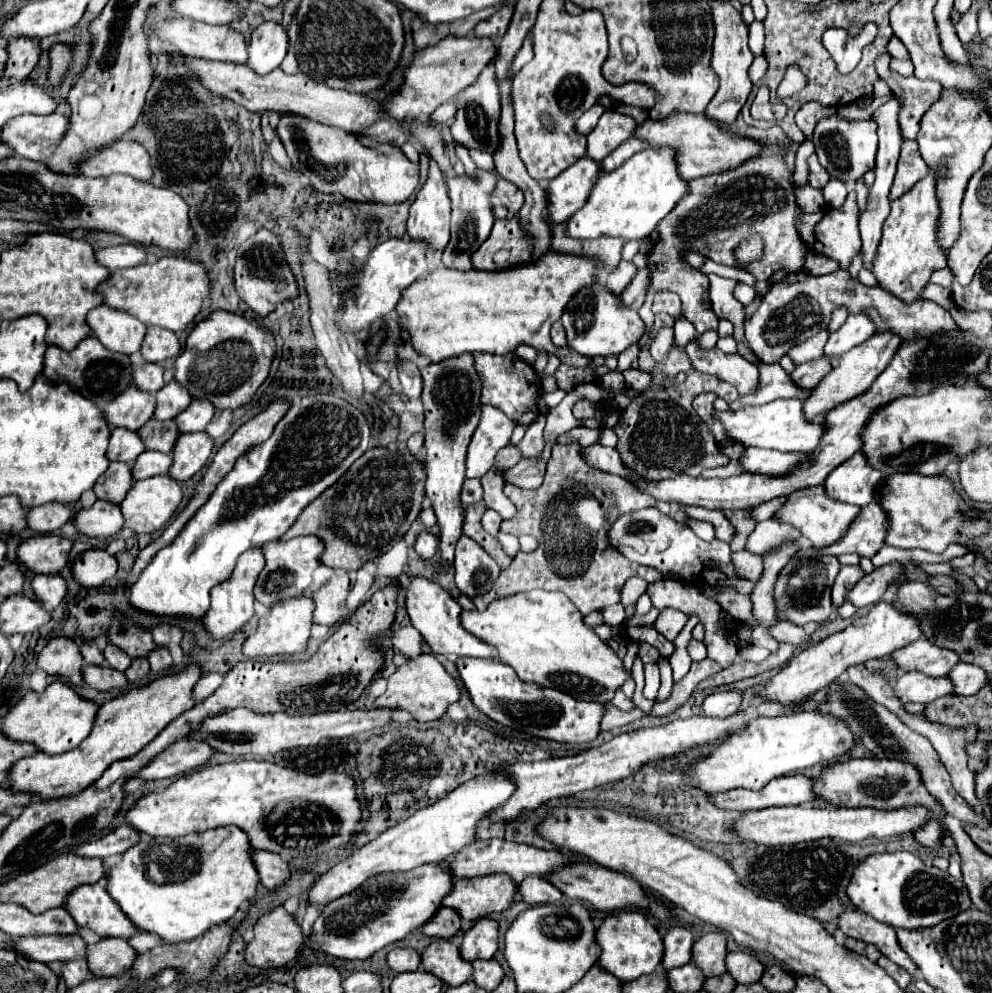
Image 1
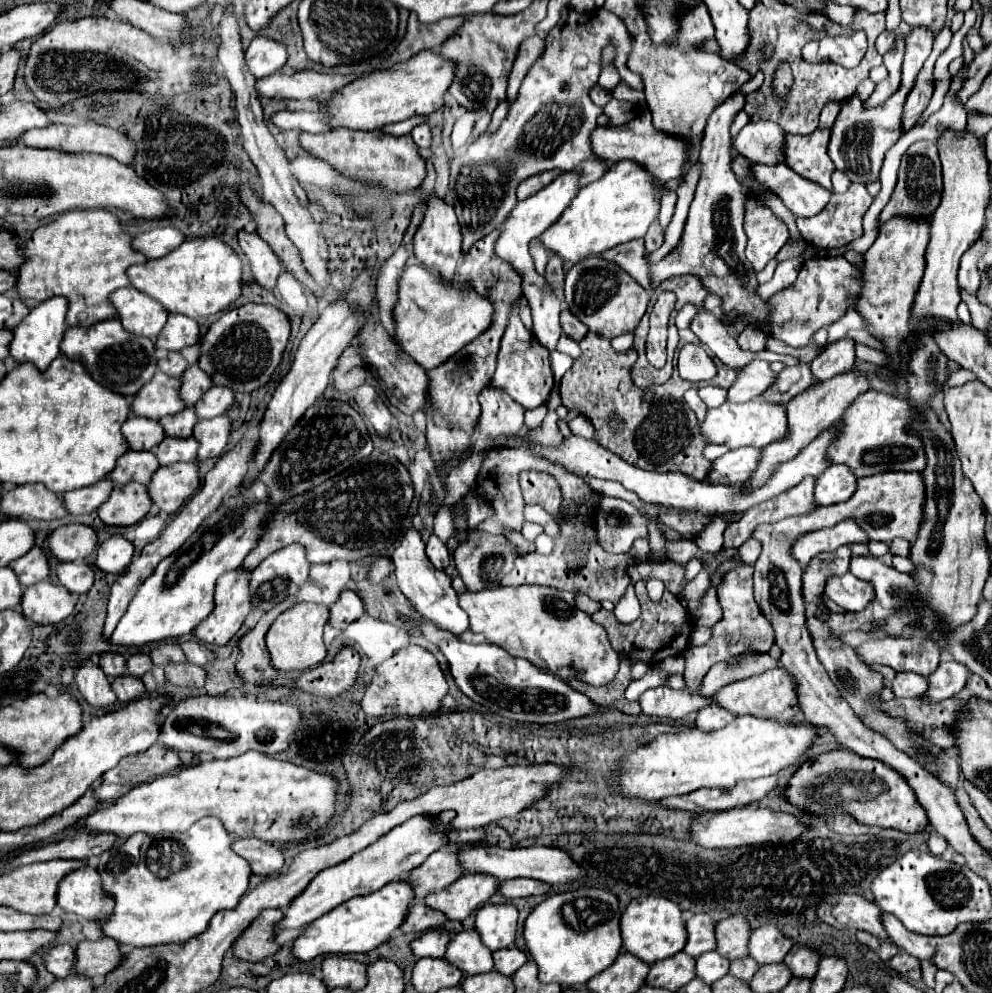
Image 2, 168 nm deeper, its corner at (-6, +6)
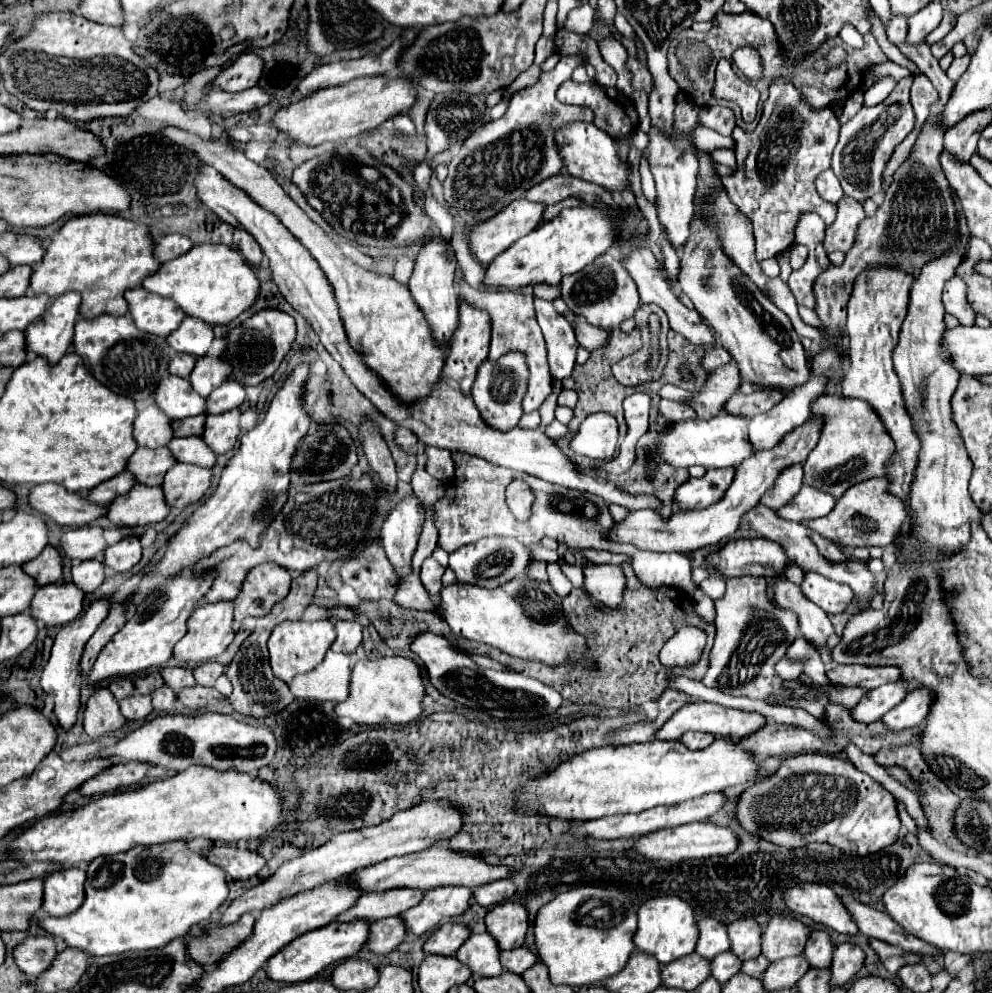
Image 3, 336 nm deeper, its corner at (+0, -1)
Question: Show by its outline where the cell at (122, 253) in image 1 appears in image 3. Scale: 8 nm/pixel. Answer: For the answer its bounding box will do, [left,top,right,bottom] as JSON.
[154,234,192,262]

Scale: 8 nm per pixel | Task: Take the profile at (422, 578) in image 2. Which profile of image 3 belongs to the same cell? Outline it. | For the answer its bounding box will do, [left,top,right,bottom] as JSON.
[382,494,422,580]

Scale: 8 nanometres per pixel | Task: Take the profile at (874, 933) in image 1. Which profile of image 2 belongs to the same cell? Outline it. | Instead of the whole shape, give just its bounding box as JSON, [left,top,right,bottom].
[818,895,888,941]

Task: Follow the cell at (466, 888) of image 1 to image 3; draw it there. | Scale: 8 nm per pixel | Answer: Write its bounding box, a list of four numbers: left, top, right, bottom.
[400,886,472,936]

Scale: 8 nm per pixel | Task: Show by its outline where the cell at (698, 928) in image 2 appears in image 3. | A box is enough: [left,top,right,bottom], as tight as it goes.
[696,918,730,960]

